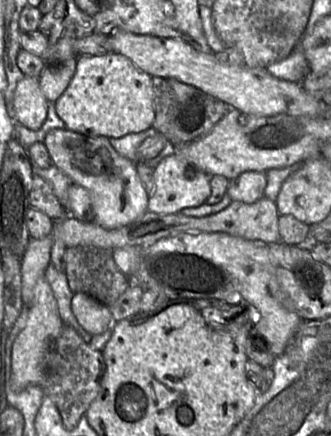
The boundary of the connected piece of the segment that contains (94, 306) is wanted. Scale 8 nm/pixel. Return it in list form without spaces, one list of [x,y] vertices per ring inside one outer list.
[[[74,293],[71,309],[82,328],[91,335],[98,335],[113,325],[109,306],[85,293]]]

